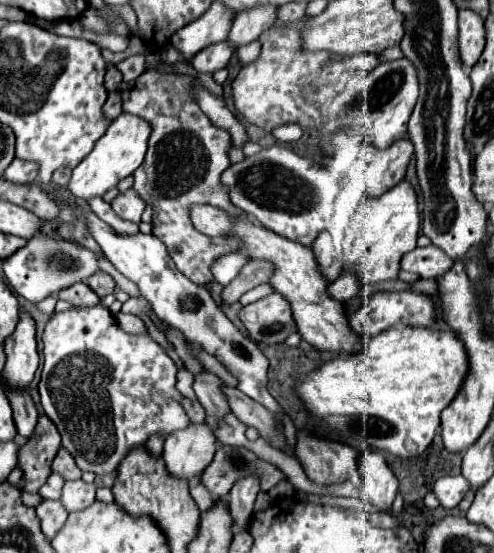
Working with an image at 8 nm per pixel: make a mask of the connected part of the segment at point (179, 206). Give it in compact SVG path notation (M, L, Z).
M149 69L133 83L121 81L117 93L123 101L123 113L135 113L151 125L149 149L145 161L133 173L133 189L153 209L153 235L165 243L177 269L187 279L207 287L215 281L211 265L221 255L237 251L241 243L235 239L213 239L195 231L189 221L189 205L211 203L225 211L231 209L231 213L243 211L229 201L229 189L219 181L221 173L231 165L227 157L231 135L229 131L219 129L211 123L211 119L189 95L189 89L191 77L167 75Z

